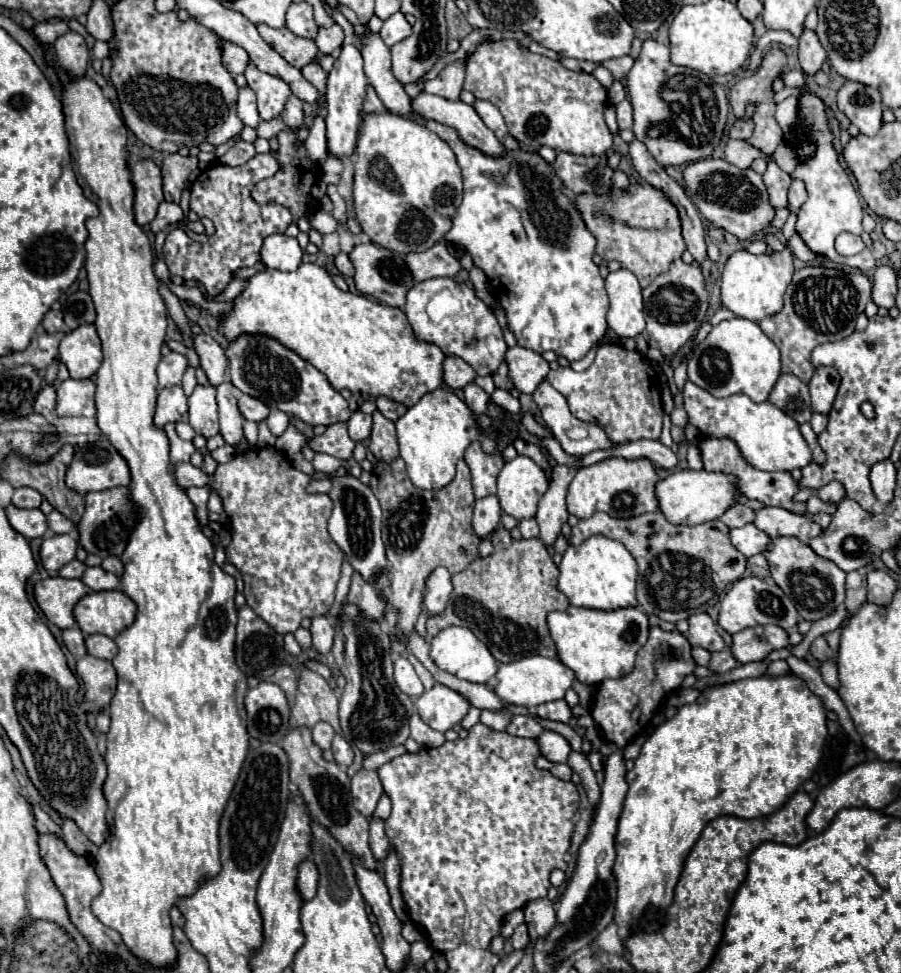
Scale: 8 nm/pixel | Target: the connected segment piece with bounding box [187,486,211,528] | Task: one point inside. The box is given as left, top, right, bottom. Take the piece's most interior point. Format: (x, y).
(198, 496)

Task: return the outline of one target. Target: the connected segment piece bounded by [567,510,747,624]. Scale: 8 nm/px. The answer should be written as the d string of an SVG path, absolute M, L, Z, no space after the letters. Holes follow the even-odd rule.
M659 510L641 514L629 520L611 518L605 512L595 512L591 518L579 520L571 528L569 544L577 546L593 534L609 536L621 542L639 566L637 602L643 612L665 622L687 620L697 612L715 606L725 588L743 578L747 558L731 544L729 528L721 520L711 520L699 526L675 526ZM665 552L665 560L663 560Z

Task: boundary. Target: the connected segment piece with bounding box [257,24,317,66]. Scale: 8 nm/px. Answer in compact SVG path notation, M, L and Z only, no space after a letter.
M257 24L257 30L261 38L275 48L291 66L305 66L317 56L317 46L313 40L301 40L299 36L293 36L287 28L275 30L267 24Z

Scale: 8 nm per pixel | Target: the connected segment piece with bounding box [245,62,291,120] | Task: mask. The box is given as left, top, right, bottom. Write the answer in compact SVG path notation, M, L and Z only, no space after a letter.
M249 62L249 68L245 70L245 78L247 78L249 88L257 94L257 106L259 106L261 120L277 118L283 110L285 100L291 94L289 86L281 78L257 70L251 62Z

